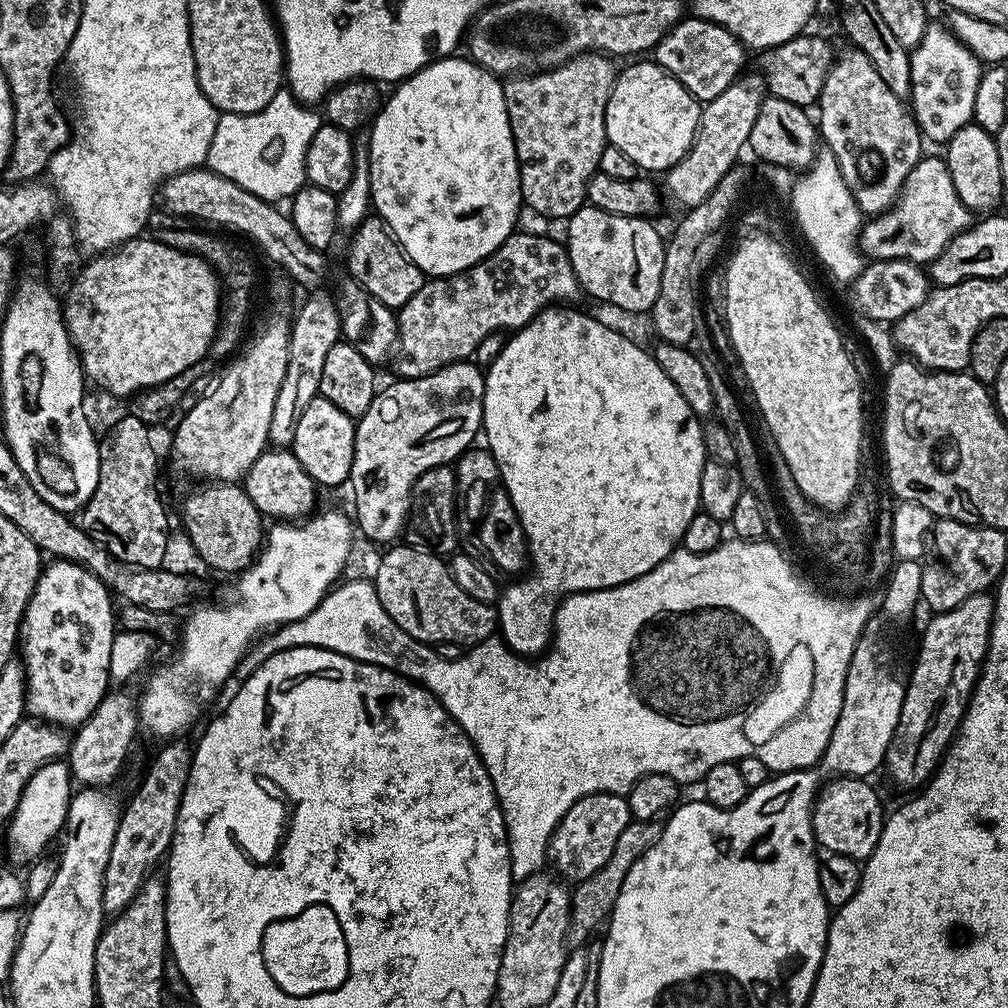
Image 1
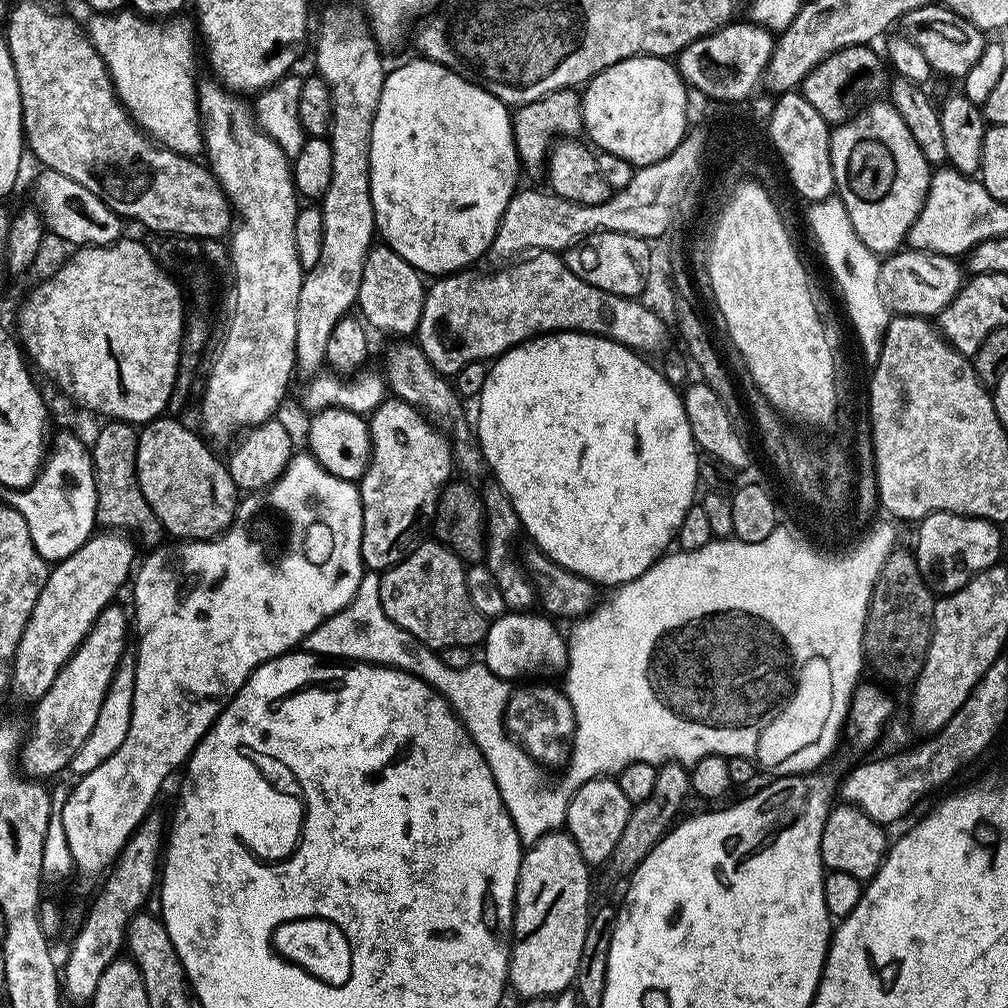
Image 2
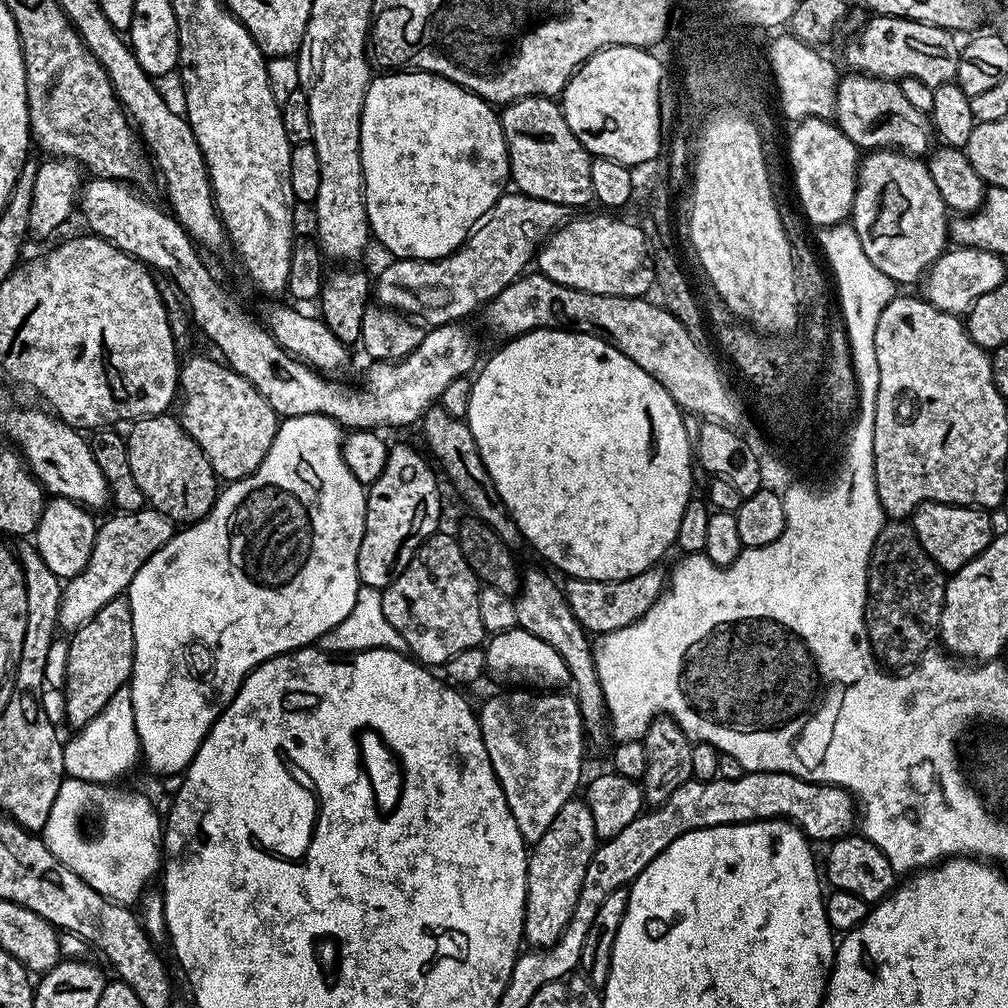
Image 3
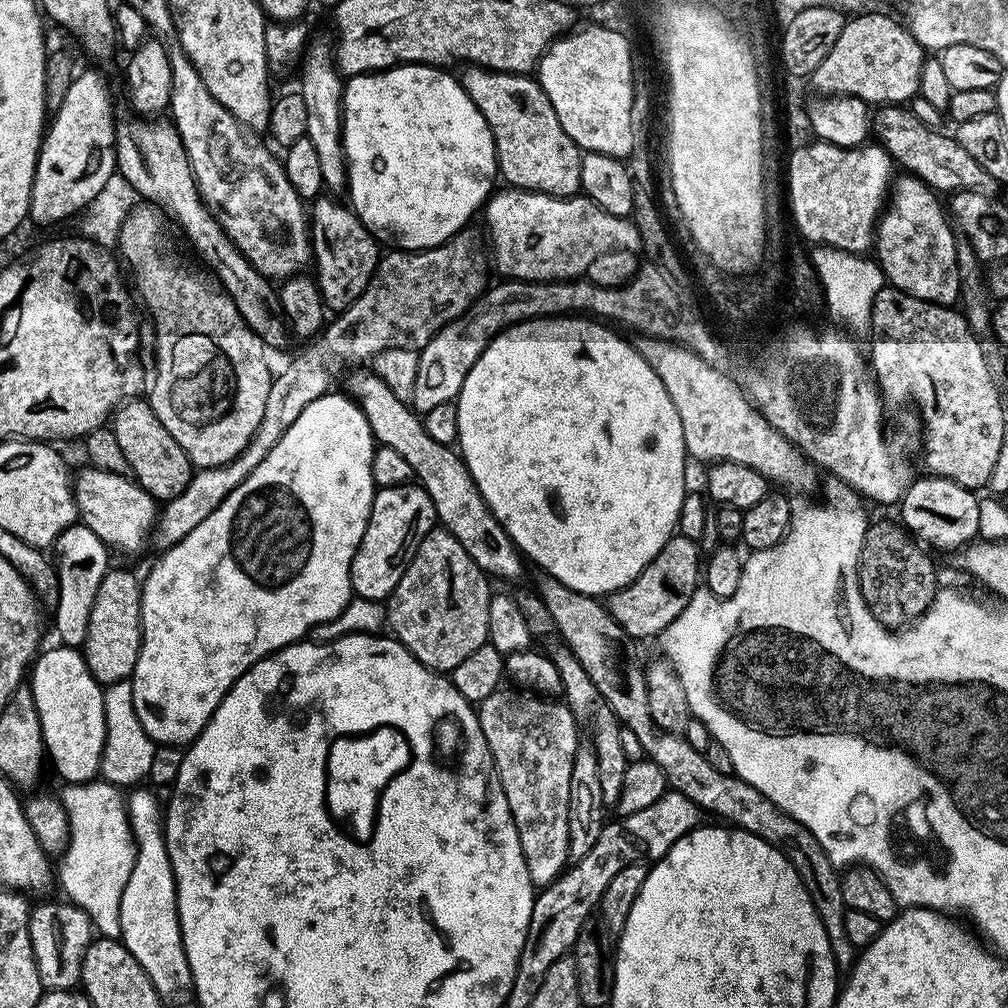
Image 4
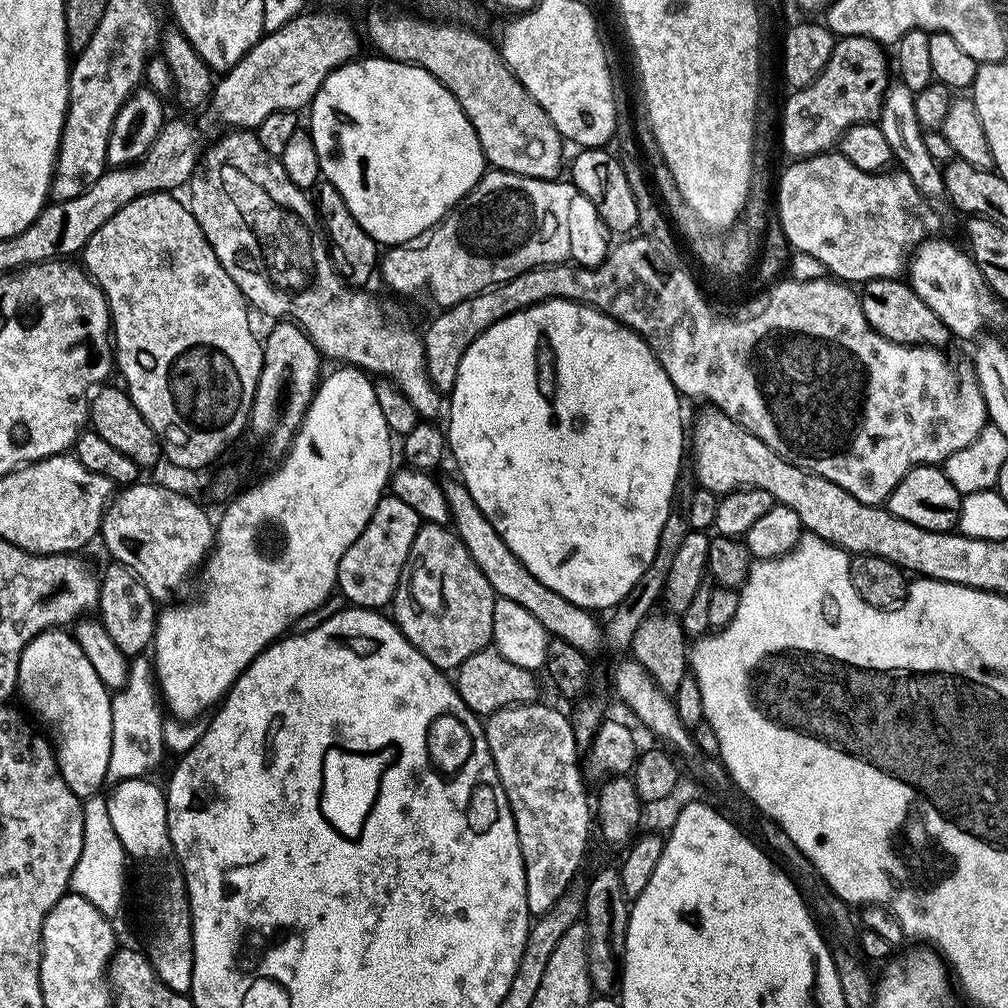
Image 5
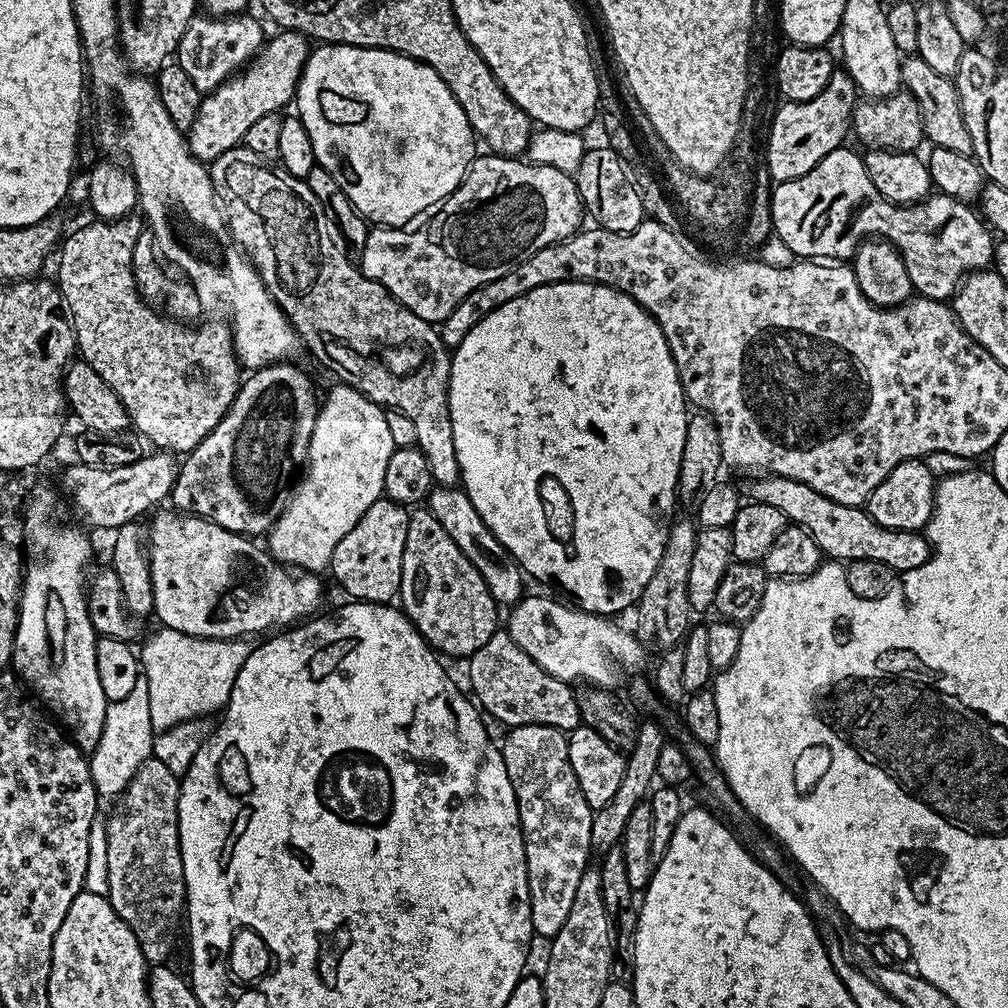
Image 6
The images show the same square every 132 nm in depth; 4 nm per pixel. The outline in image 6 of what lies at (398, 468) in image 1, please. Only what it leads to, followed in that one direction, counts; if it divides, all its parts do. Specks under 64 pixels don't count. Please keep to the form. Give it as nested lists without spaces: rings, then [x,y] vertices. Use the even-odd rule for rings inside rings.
[[[381,498],[370,506],[370,510],[366,510],[366,514],[362,514],[354,530],[350,530],[350,534],[338,542],[332,555],[330,573],[352,595],[349,597],[353,601],[386,604],[399,593],[409,519],[410,512],[405,505]]]

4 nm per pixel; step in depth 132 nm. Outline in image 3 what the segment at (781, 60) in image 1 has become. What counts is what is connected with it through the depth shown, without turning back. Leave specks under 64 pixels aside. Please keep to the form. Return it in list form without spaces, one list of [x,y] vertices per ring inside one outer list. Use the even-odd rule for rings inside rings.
[[[863,74],[847,75],[841,75],[836,86],[834,123],[837,128],[842,129],[846,138],[850,138],[850,142],[856,144],[857,149],[895,148],[897,152],[906,152],[910,156],[923,157],[933,147],[934,127],[929,113],[914,110],[914,106],[910,106],[910,101],[906,98],[906,94],[902,94],[897,81],[883,80],[877,76],[865,76]]]

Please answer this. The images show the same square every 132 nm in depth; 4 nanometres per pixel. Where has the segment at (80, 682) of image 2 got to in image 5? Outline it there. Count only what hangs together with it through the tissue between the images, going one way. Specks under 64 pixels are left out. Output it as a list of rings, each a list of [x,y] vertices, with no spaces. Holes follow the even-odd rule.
[[[112,562],[109,565],[100,576],[98,619],[106,634],[114,640],[114,646],[118,646],[125,656],[133,658],[141,655],[155,637],[158,604],[152,599],[150,590],[146,590],[144,583],[125,564]]]

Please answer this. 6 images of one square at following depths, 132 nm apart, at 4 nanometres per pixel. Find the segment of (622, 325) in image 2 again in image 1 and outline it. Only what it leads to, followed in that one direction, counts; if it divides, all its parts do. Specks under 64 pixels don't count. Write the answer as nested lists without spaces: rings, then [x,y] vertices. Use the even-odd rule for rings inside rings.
[[[513,231],[498,250],[465,272],[447,278],[425,279],[418,294],[398,309],[397,377],[417,380],[446,364],[468,360],[478,342],[492,332],[525,328],[543,309],[575,301],[572,299],[581,295],[567,247],[548,236],[520,231]]]

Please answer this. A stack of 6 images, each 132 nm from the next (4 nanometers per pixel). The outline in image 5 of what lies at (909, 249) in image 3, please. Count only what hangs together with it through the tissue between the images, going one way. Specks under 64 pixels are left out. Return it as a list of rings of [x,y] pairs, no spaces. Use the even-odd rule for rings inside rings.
[[[940,239],[926,240],[912,253],[906,264],[907,283],[911,284],[918,298],[922,298],[922,302],[926,302],[926,306],[942,318],[955,339],[956,336],[960,340],[979,337],[984,324],[990,323],[996,316],[992,307],[998,304],[997,297],[989,290],[971,255],[961,245],[960,249],[958,245]]]

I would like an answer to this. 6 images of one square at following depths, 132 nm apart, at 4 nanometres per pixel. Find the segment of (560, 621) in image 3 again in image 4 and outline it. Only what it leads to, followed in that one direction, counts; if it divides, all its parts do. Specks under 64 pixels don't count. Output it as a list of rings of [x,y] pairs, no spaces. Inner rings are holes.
[[[552,642],[546,652],[547,659],[551,660],[552,667],[558,670],[562,678],[563,703],[568,705],[568,709],[576,715],[577,721],[588,723],[588,728],[592,731],[590,743],[594,754],[598,758],[598,786],[602,786],[602,798],[605,805],[614,806],[622,792],[622,777],[625,776],[630,761],[626,758],[626,750],[622,750],[622,727],[619,718],[610,710],[610,706],[600,699],[598,690],[594,682],[590,682],[590,674],[582,670],[582,662],[574,658],[574,654],[563,642]]]

